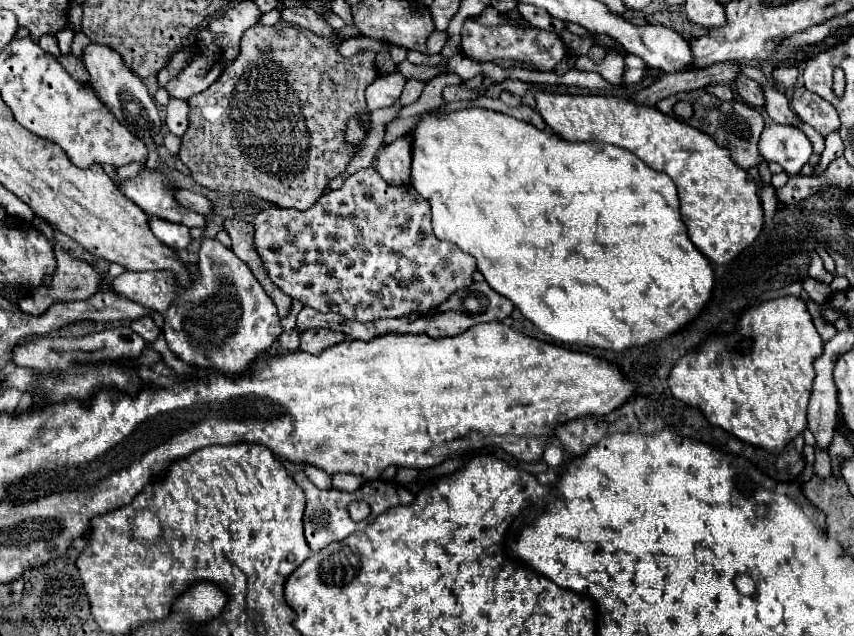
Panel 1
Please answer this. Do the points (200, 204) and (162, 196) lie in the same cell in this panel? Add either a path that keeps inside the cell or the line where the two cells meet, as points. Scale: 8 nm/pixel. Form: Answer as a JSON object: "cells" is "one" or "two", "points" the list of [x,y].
{"cells":"two","points":[[176,189],[174,197],[178,205],[190,209],[190,211],[195,211],[200,215],[207,216]]}

